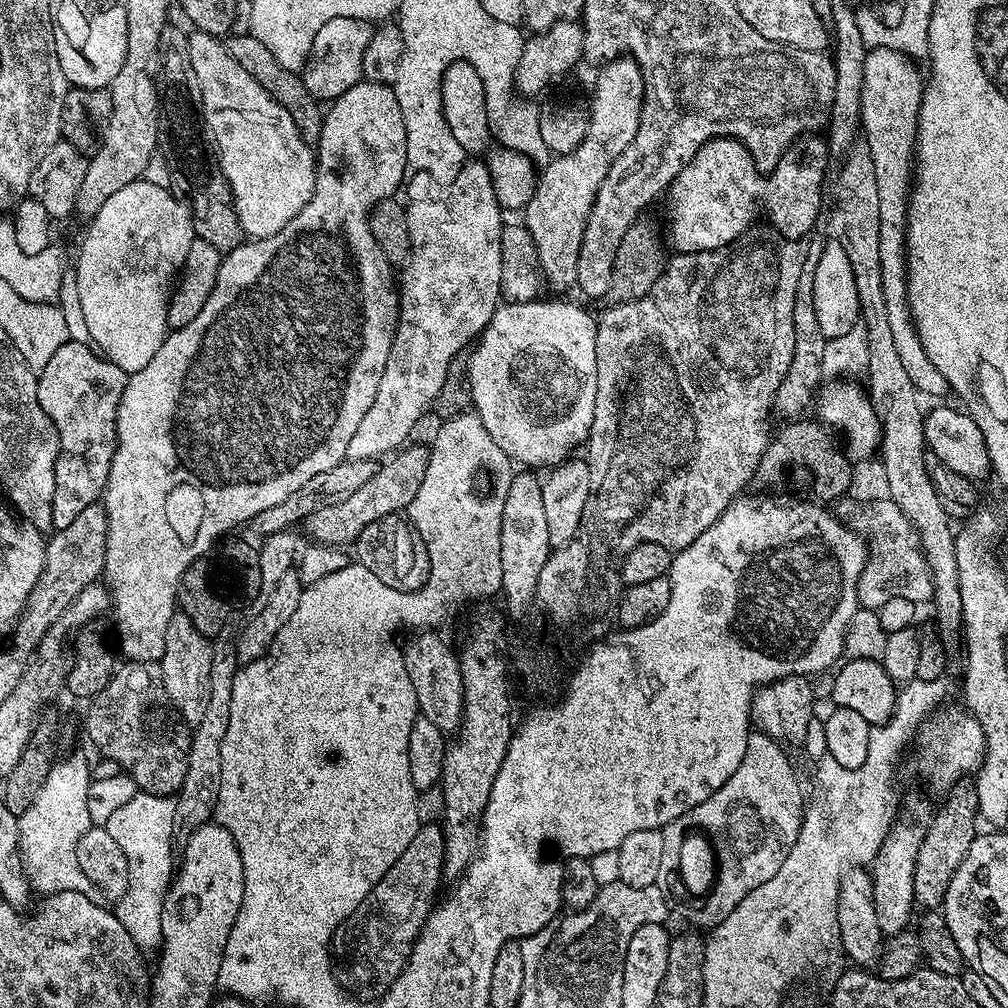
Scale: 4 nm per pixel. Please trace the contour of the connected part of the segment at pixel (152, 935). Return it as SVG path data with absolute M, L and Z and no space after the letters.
M137 791L130 802L118 807L110 815L106 825L110 838L122 846L122 854L126 854L126 862L130 866L130 882L126 886L126 894L115 901L114 911L122 926L130 930L130 938L134 938L134 942L145 954L159 953L160 945L164 943L162 906L174 875L172 840L176 836L175 813L176 801L172 796L155 796Z

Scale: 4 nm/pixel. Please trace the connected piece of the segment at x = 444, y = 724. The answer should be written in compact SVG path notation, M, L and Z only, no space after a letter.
M424 632L416 636L407 645L403 645L404 661L406 662L406 674L410 674L410 686L414 686L416 706L419 715L425 716L434 726L440 728L441 733L452 734L459 729L460 718L464 714L464 691L462 690L462 676L460 674L460 662L457 653L440 636L432 632Z

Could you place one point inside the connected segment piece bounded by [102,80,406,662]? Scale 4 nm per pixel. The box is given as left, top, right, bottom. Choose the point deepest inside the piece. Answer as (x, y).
(201, 447)

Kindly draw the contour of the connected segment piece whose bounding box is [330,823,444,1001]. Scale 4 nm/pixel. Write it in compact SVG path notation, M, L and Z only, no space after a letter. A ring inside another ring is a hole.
M425 823L414 834L414 842L402 850L402 858L390 866L388 873L332 935L330 951L337 961L344 960L342 986L347 992L371 1001L388 991L408 964L408 955L424 927L424 919L434 907L436 890L443 880L444 830L439 823Z

